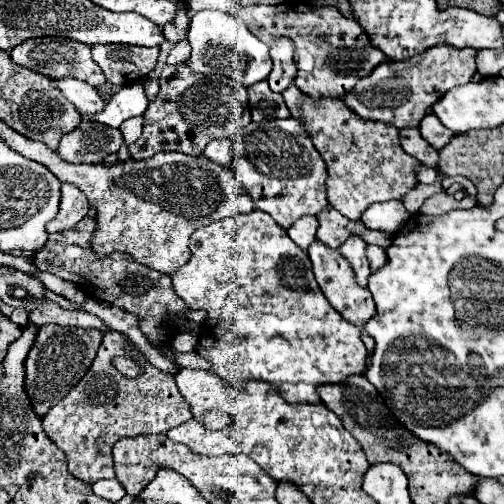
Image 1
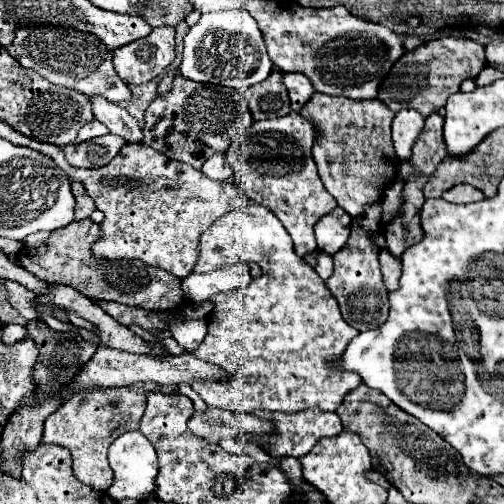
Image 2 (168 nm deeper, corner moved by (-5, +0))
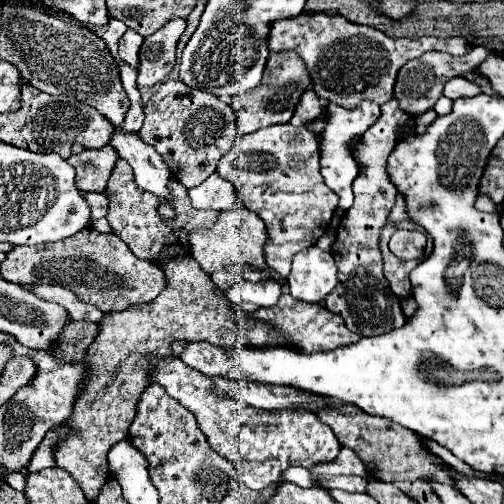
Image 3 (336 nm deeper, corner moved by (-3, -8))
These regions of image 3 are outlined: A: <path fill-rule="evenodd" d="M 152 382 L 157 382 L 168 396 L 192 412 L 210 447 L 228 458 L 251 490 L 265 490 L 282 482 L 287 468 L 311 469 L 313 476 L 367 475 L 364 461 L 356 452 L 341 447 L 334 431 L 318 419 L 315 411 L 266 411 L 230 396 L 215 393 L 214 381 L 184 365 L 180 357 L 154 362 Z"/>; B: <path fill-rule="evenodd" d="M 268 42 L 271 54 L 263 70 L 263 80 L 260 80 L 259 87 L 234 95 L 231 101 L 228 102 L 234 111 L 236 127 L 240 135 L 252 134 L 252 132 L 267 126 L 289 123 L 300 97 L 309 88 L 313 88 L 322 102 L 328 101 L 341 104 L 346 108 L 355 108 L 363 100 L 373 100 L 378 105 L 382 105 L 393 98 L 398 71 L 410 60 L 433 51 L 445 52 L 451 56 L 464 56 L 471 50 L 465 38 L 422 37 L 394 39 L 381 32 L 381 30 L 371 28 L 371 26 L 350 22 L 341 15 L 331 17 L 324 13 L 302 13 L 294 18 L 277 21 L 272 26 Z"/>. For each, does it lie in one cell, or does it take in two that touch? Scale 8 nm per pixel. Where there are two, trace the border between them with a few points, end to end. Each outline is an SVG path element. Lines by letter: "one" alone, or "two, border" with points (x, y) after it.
A: two, border (341, 447), (333, 459), (318, 463), (310, 468)
B: two, border (271, 53), (293, 50), (303, 61), (307, 69), (311, 80), (311, 87)

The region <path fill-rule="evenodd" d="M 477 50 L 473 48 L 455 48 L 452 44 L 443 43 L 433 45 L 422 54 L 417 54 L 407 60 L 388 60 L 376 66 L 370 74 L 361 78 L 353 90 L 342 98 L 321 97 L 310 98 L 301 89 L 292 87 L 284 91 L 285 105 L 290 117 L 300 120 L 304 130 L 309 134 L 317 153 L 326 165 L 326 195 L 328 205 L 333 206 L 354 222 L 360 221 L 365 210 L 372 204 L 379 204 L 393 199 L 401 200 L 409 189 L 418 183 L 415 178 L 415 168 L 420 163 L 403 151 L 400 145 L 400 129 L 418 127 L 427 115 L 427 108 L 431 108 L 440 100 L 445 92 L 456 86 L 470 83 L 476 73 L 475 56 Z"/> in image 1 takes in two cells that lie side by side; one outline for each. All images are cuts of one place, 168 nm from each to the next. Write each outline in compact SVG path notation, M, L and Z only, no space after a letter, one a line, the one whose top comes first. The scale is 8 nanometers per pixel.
M452 44L433 45L422 54L407 60L388 60L376 66L370 74L361 78L342 101L365 119L396 126L397 129L418 127L431 108L445 92L456 86L470 83L476 73L473 48L455 48Z
M294 85L281 94L290 117L300 120L301 125L304 125L314 148L325 162L328 205L349 220L360 221L365 210L372 204L401 200L418 183L415 168L420 162L403 151L400 129L396 126L359 116L342 98L310 98Z

